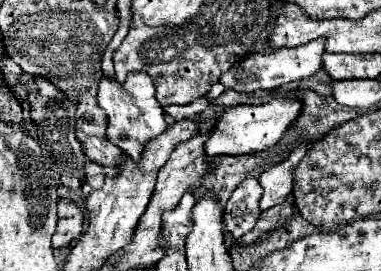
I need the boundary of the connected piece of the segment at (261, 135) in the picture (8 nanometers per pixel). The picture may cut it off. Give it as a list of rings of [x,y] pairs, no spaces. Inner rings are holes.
[[[275,98],[267,104],[259,106],[233,106],[225,108],[221,116],[215,120],[209,138],[205,140],[205,154],[219,156],[219,154],[251,154],[277,144],[277,140],[287,132],[287,128],[295,122],[301,112],[299,100]]]

